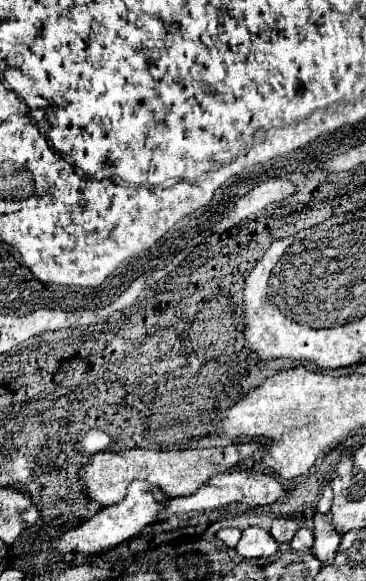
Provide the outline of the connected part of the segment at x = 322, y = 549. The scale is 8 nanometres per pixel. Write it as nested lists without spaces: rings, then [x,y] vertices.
[[[316,513],[316,517],[314,517],[314,549],[312,551],[322,565],[328,565],[334,559],[340,541],[342,541],[342,537],[332,527],[330,513],[328,515]]]

